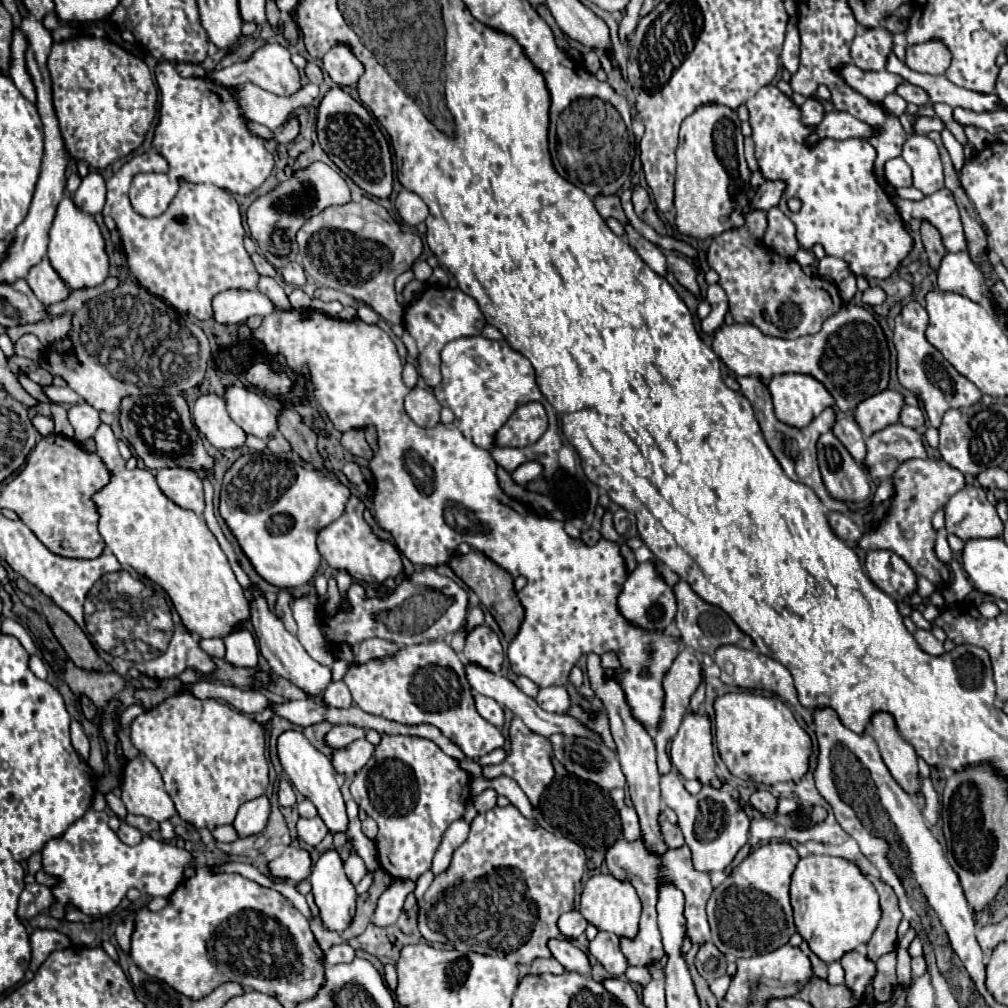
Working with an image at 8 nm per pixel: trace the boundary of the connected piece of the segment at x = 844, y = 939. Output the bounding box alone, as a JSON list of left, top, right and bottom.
[790,855,882,963]

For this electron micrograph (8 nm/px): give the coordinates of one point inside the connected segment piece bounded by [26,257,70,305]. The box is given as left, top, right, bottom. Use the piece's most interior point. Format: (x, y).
(43, 280)

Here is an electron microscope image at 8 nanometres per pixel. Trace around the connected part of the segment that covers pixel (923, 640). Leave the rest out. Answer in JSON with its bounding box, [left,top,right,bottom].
[914,629,944,657]

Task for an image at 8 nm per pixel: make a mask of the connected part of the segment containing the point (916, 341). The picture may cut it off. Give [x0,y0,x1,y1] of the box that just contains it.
[894,301,982,429]

